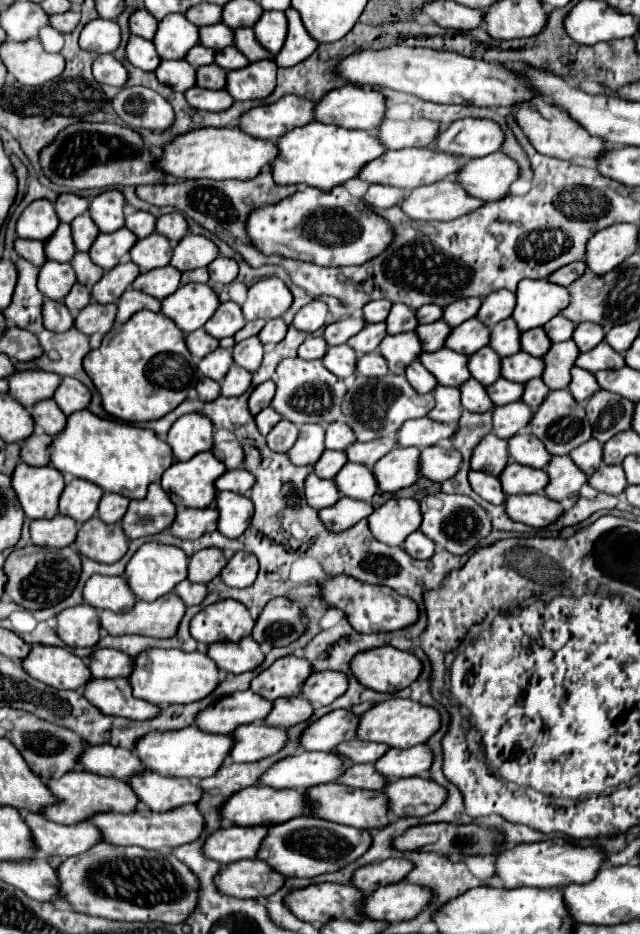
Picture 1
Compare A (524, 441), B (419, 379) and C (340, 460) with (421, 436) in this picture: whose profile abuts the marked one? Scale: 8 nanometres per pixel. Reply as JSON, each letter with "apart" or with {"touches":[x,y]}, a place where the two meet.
{"A":"apart","B":"apart","C":"apart"}

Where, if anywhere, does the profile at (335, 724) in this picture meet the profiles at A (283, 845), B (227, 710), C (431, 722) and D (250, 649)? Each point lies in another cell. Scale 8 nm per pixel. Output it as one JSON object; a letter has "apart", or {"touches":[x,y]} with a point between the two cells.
{"A":"apart","B":"apart","C":{"touches":[358,726]},"D":"apart"}

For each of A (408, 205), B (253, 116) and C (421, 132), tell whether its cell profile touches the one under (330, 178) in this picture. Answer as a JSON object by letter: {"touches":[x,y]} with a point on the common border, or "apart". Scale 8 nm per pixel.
{"A":"apart","B":{"touches":[295,128]},"C":{"touches":[382,142]}}

